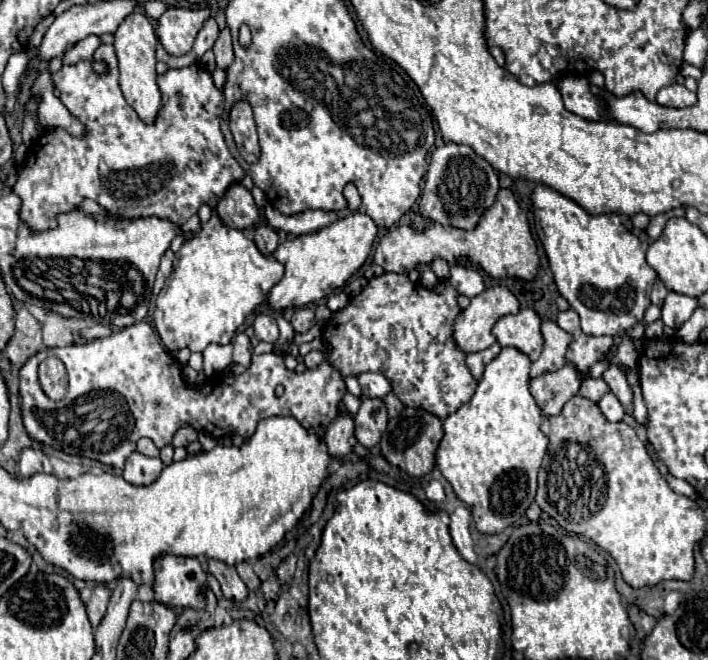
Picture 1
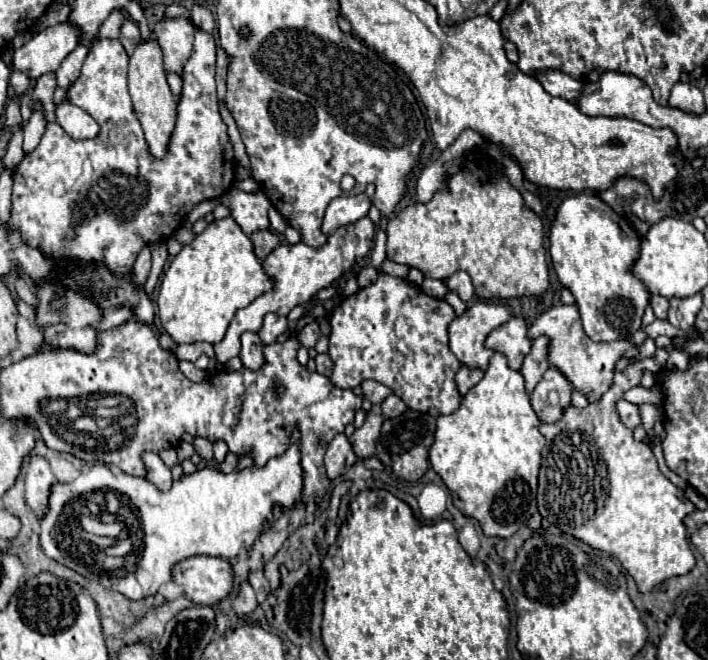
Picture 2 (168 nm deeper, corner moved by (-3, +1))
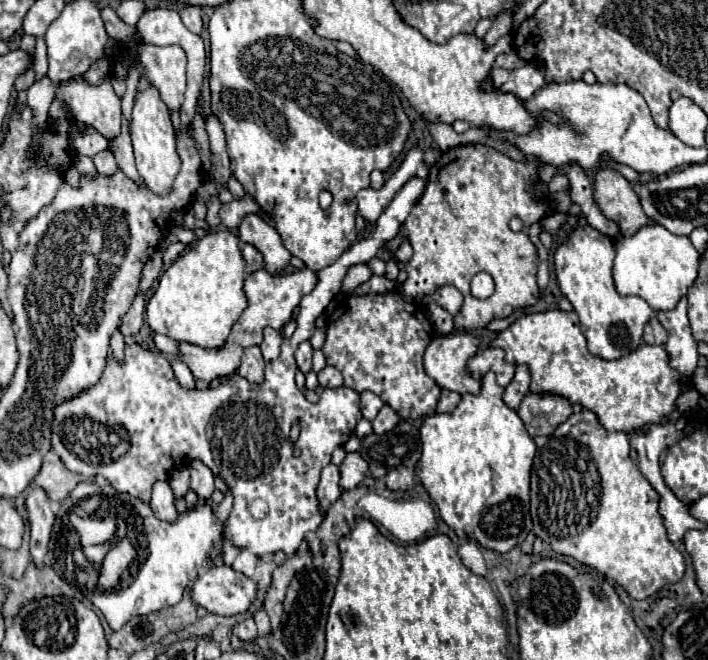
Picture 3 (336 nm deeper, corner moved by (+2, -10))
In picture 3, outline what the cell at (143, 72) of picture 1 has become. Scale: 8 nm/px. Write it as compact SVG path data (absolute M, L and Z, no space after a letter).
M146 88L138 94L132 110L132 144L136 156L136 168L144 184L158 196L164 196L172 190L172 182L180 170L180 156L176 152L176 132L170 122L170 112L160 100L156 88Z

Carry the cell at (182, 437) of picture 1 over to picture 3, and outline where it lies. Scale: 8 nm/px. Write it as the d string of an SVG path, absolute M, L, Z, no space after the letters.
M194 460L190 464L190 478L192 478L192 490L198 494L200 500L208 500L214 492L214 474L208 466L204 466L200 460Z

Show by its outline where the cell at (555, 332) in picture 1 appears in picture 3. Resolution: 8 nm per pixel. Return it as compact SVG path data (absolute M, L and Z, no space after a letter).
M524 364L516 366L512 382L504 388L504 404L510 406L512 410L516 410L520 406L520 400L528 394L528 388L530 388L528 366L524 366Z

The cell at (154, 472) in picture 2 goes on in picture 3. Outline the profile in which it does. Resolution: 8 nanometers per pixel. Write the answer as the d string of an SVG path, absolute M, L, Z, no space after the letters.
M158 482L152 490L152 502L150 502L152 512L156 514L156 518L166 520L166 522L176 522L178 518L178 510L174 506L174 494L168 486L168 482Z

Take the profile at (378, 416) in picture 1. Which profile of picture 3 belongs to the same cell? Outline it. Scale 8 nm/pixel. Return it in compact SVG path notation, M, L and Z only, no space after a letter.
M346 454L344 462L340 464L340 486L342 490L356 488L364 476L368 474L368 464L362 460L360 454Z

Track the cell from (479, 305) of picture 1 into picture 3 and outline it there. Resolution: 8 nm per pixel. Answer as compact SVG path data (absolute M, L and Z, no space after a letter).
M454 332L446 338L434 338L424 352L424 370L440 388L446 388L458 394L478 394L480 380L474 380L466 372L466 362L476 354L476 350L478 350L478 338L468 332Z

